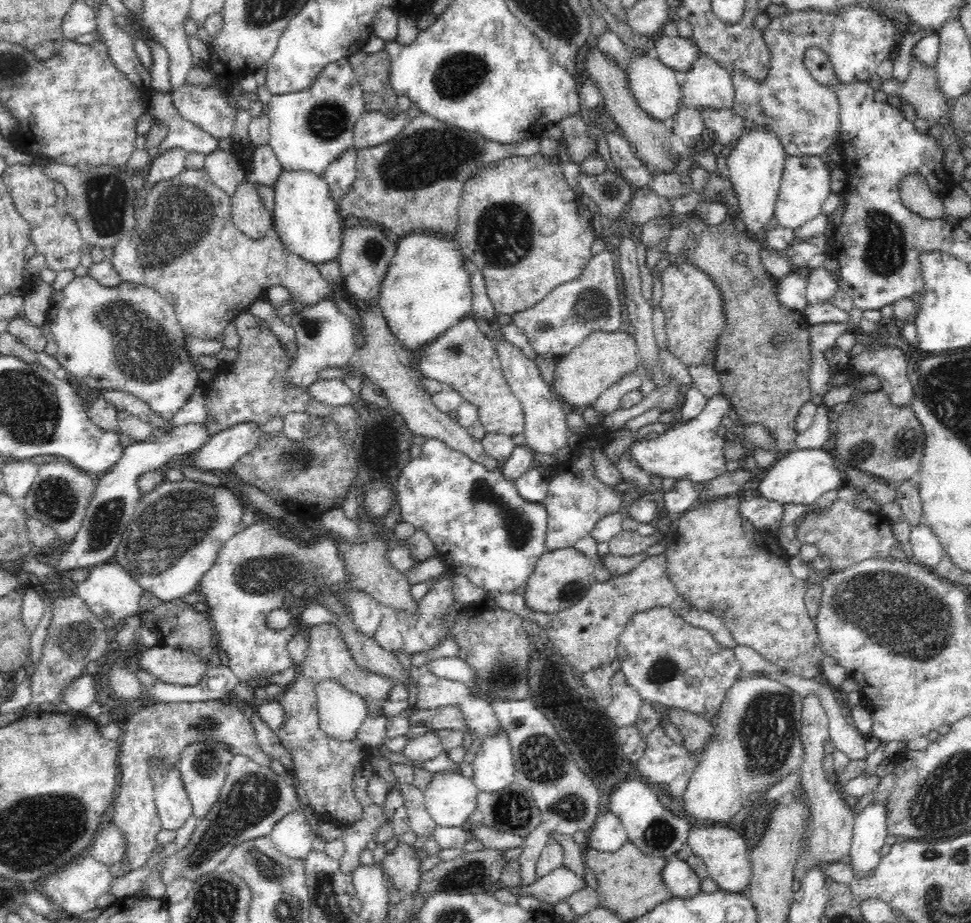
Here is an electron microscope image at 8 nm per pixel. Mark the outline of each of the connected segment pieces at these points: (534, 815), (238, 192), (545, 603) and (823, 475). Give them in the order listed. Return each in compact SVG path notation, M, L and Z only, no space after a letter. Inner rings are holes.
M515 781L507 788L496 792L488 794L479 792L477 802L475 812L470 814L469 821L464 826L468 831L475 827L488 826L498 831L526 837L537 828L542 820L541 811L532 794L522 784L517 784Z
M243 179L231 197L231 215L238 230L248 238L262 238L273 226L273 213L262 206L257 186L249 179Z
M574 547L546 551L536 563L534 572L527 580L526 593L523 594L525 605L532 610L552 614L578 602L595 582L594 568L597 560L590 558Z
M794 450L784 456L779 456L775 463L766 470L765 477L759 482L758 492L765 499L782 504L816 503L828 490L840 489L845 484L843 471L836 467L834 456L825 450Z

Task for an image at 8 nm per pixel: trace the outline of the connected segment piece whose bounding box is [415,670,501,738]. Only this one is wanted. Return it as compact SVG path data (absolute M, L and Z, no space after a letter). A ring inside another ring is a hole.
M429 670L424 675L418 677L420 688L417 692L415 707L418 709L435 709L442 706L457 706L461 710L462 719L466 721L467 727L478 736L486 738L499 731L501 724L495 715L493 706L480 699L474 693L470 692L470 687L459 680L448 680L447 678L438 678Z

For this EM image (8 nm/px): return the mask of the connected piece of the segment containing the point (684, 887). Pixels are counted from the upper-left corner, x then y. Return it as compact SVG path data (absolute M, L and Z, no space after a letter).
M675 856L662 868L662 880L676 898L694 898L700 892L700 878L688 862Z

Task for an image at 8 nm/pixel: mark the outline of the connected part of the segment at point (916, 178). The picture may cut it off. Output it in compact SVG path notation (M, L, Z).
M919 172L906 174L900 182L900 198L904 206L922 218L946 218L946 209L939 195L934 194Z

